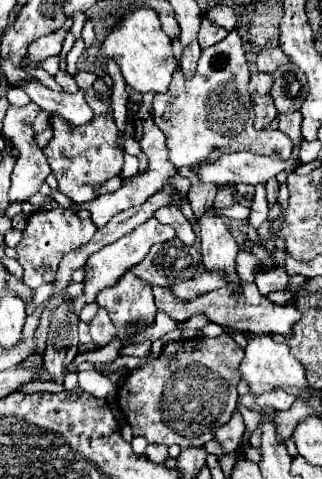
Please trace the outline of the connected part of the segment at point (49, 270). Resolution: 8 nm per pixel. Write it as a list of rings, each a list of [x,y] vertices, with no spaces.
[[[52,209],[52,211],[36,211],[28,217],[28,223],[22,231],[22,241],[16,245],[16,261],[24,269],[24,285],[40,287],[44,283],[52,283],[58,271],[60,259],[76,247],[88,243],[96,233],[96,225],[92,219],[82,221],[72,209]]]

